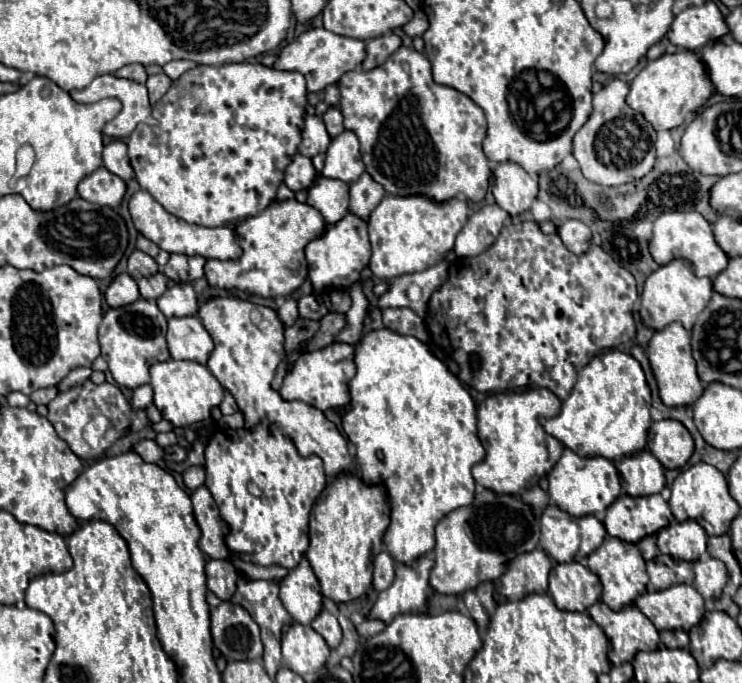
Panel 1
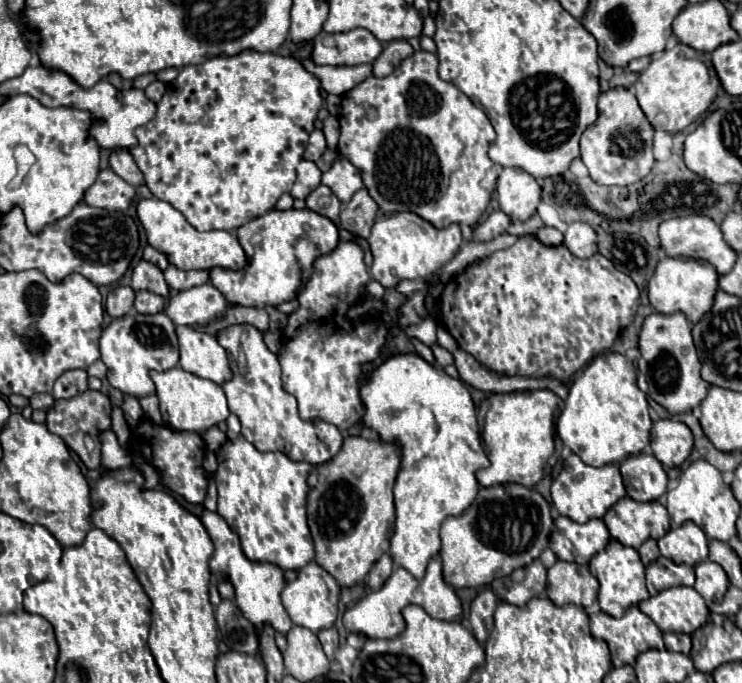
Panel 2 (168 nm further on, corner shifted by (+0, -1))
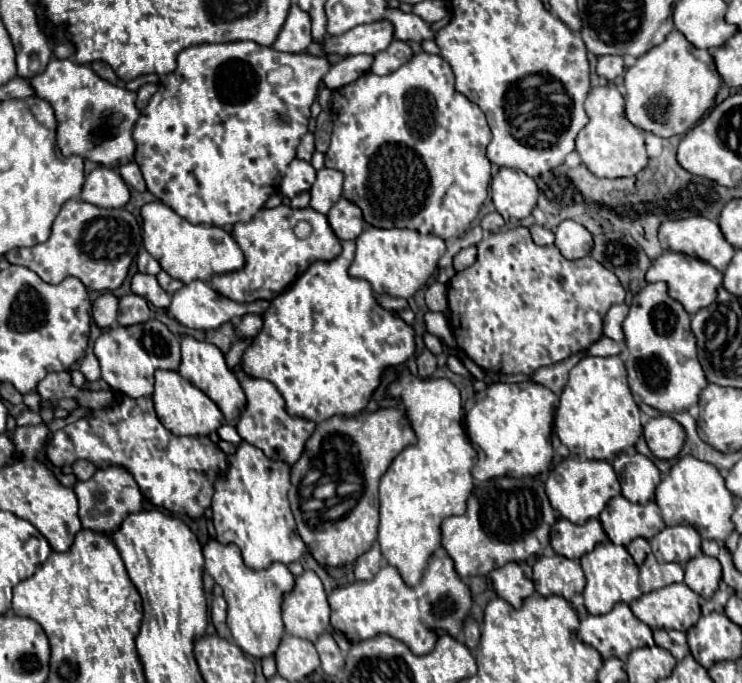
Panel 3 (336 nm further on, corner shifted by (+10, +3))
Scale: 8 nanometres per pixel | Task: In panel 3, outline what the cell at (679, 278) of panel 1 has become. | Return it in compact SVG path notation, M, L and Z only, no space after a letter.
M664 251L648 269L646 281L664 281L668 283L668 295L684 305L684 309L694 315L698 309L708 307L716 299L716 291L722 285L722 273L712 265L674 251Z

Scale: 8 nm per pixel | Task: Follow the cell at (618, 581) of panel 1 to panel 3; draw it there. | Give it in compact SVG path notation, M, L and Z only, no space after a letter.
M612 541L596 545L592 553L586 553L582 559L582 569L586 573L586 587L584 587L584 605L590 615L608 613L616 603L630 603L642 595L638 583L638 567L626 547L614 545Z

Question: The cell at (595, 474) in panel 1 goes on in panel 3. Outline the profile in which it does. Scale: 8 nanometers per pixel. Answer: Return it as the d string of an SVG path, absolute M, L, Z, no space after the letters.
M568 457L550 471L546 481L546 495L560 517L572 523L586 523L588 519L598 517L612 497L620 495L620 483L608 461L576 461Z

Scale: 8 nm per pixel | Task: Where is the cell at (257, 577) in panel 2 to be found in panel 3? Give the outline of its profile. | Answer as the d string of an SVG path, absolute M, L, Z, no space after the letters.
M208 539L204 559L206 571L224 589L224 599L228 603L228 627L234 643L250 657L264 659L274 655L284 635L282 597L292 591L294 575L284 563L272 563L268 569L254 571L244 565L240 551L234 545L222 545L216 539Z

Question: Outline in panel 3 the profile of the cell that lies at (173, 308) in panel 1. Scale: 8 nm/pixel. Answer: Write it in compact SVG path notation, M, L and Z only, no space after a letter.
M192 281L190 285L184 285L182 289L178 289L174 295L172 295L172 305L170 305L170 313L184 325L184 327L190 327L190 329L216 329L220 327L222 323L228 323L236 317L242 317L246 313L254 313L254 315L262 315L266 311L270 303L268 301L254 301L254 303L236 303L236 301L230 301L228 297L220 295L218 291L214 291L210 287L210 283L204 283L204 281Z

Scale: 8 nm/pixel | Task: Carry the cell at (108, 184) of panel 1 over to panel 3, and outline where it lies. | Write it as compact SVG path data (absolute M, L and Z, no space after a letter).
M96 167L84 181L82 199L96 207L120 209L130 201L130 189L118 171Z

